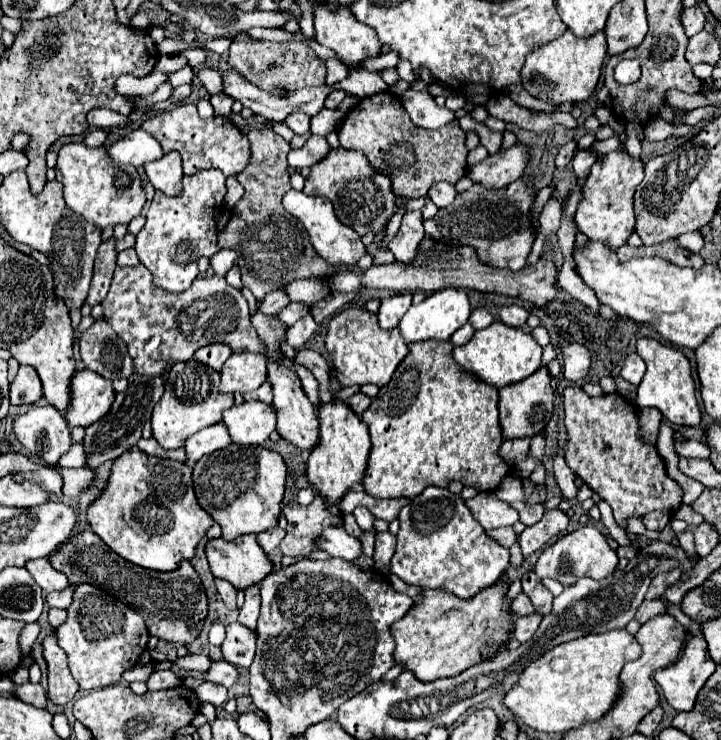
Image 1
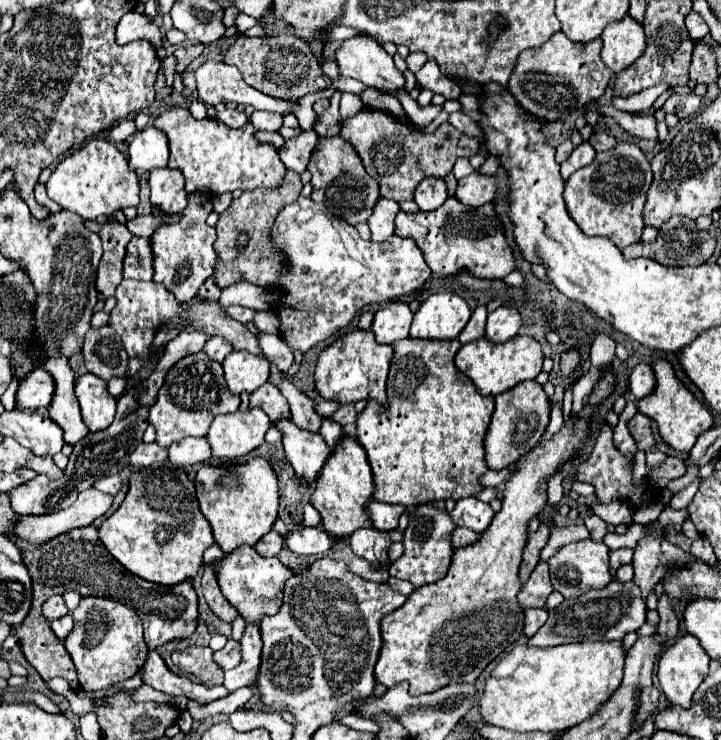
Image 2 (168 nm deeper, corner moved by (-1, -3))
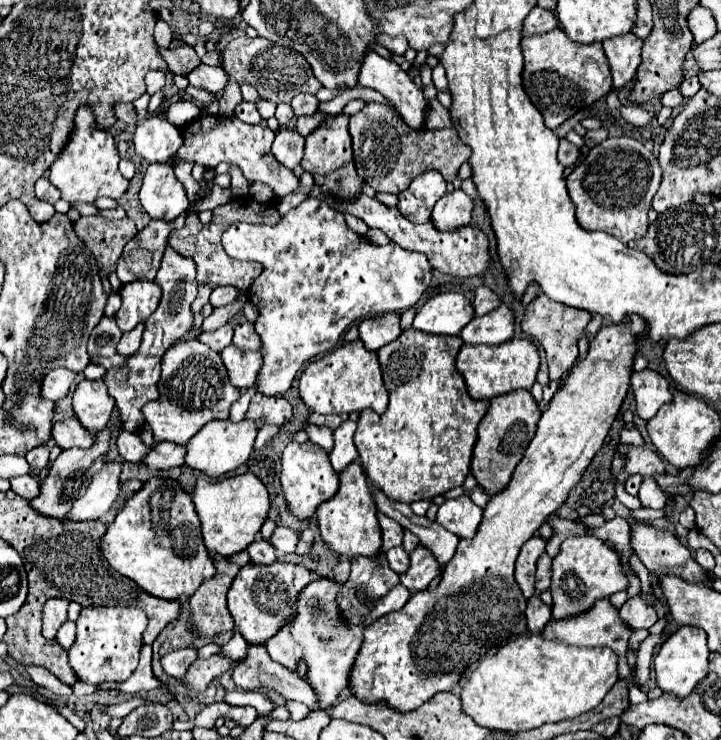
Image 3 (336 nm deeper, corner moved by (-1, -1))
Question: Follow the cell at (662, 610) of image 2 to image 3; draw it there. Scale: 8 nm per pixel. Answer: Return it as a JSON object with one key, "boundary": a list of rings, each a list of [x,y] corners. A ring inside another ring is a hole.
{"boundary":[[[650,635],[650,637],[646,637],[646,641],[644,641],[644,643],[640,645],[640,649],[638,649],[638,657],[636,657],[638,669],[636,669],[636,673],[638,673],[640,685],[650,679],[650,661],[652,661],[652,653],[654,653],[654,647],[656,647],[656,643],[660,641],[660,637],[662,637],[662,635],[654,635],[654,637]]]}

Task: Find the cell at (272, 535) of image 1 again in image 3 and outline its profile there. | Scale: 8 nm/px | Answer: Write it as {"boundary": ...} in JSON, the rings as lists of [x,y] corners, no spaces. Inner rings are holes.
{"boundary":[[[262,535],[254,539],[254,543],[248,547],[248,553],[254,565],[272,565],[276,561],[276,551],[272,549],[272,545],[268,545]]]}

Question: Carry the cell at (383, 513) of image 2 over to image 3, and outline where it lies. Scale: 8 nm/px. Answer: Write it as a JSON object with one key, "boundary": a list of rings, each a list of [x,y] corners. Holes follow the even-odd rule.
{"boundary":[[[378,513],[378,521],[382,527],[382,551],[392,549],[394,545],[402,545],[402,525],[392,521],[390,517],[384,517],[382,513]]]}

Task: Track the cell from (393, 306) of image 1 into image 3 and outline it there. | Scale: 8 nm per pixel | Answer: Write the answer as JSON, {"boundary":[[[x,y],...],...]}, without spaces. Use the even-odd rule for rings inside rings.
{"boundary":[[[388,313],[384,317],[364,319],[358,325],[358,333],[360,333],[360,341],[364,343],[364,347],[368,351],[378,351],[380,347],[398,339],[398,335],[402,333],[400,315],[398,313],[394,313],[394,315]]]}

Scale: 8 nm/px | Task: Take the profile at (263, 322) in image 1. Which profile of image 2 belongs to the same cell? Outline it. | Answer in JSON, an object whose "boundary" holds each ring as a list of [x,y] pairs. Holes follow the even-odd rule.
{"boundary":[[[290,417],[278,419],[274,427],[282,431],[284,451],[296,475],[304,481],[314,481],[330,455],[330,447],[322,439],[322,435],[300,429]]]}

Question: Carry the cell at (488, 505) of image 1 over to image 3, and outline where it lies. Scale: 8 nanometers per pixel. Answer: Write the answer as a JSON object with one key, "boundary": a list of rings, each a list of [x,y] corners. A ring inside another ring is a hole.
{"boundary":[[[468,495],[458,499],[448,499],[438,507],[436,523],[458,535],[460,539],[470,539],[482,521],[482,507],[474,505]]]}

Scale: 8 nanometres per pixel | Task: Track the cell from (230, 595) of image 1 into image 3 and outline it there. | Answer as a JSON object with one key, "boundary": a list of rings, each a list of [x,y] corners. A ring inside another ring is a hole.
{"boundary":[[[212,555],[216,577],[208,579],[200,589],[190,597],[190,619],[188,631],[194,639],[210,641],[222,631],[232,631],[232,617],[226,607],[226,593],[240,571],[240,565],[228,561],[222,555]]]}

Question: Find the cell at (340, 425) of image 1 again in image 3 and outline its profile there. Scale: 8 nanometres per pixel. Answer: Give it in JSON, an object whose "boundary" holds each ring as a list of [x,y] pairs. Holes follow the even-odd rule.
{"boundary":[[[350,463],[342,473],[340,473],[340,489],[338,493],[320,505],[316,511],[316,521],[320,527],[320,535],[324,543],[336,553],[344,555],[350,561],[354,561],[358,555],[364,557],[376,557],[380,555],[382,549],[382,529],[378,525],[376,517],[378,509],[372,501],[372,491],[366,479],[366,473],[362,471],[360,463]]]}

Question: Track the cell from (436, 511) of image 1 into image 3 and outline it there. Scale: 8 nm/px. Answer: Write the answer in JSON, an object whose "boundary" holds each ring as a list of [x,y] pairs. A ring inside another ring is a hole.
{"boundary":[[[418,545],[418,549],[410,555],[408,573],[400,575],[400,583],[410,593],[418,593],[428,587],[428,583],[438,575],[438,571],[440,571],[440,565],[436,565],[436,561],[432,561],[432,555],[428,553],[428,549]]]}

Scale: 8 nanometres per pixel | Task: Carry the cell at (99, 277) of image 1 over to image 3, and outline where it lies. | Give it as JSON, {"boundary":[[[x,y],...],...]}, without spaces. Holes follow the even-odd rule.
{"boundary":[[[80,217],[74,223],[74,231],[94,255],[94,259],[102,263],[106,273],[116,269],[124,245],[138,235],[136,223],[128,217],[120,221],[108,221],[102,217]]]}

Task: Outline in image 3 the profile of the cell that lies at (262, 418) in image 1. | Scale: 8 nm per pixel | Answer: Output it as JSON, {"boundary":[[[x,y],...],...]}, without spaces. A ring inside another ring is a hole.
{"boundary":[[[230,419],[210,421],[208,425],[204,425],[204,429],[200,429],[188,441],[184,465],[208,475],[210,479],[218,479],[226,473],[232,473],[250,457],[256,433],[258,433],[258,429],[252,429],[252,421],[246,421],[246,419],[240,421],[240,423],[232,423]]]}

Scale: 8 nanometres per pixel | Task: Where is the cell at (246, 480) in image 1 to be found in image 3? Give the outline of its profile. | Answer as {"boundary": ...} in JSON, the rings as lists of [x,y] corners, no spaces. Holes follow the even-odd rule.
{"boundary":[[[252,473],[232,475],[218,481],[198,479],[192,495],[192,503],[202,523],[200,529],[202,529],[206,549],[210,553],[218,553],[224,557],[232,557],[234,553],[244,551],[254,541],[270,509],[268,491],[264,483]]]}

